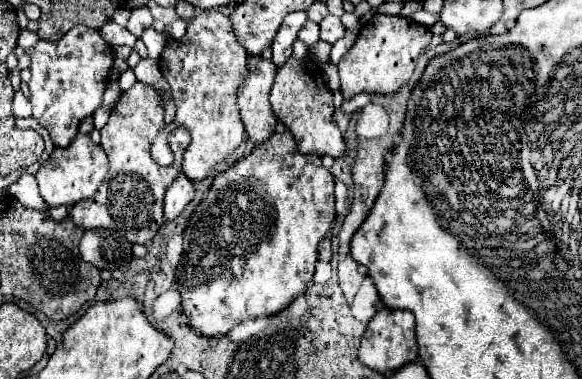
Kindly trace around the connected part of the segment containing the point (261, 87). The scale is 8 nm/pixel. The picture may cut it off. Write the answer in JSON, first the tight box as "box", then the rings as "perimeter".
{"box":[238,55,278,145],"perimeter":[[[248,55],[248,77],[240,85],[238,107],[246,125],[246,133],[256,141],[256,145],[264,143],[274,133],[278,123],[268,101],[274,75],[276,65],[270,59]]]}

